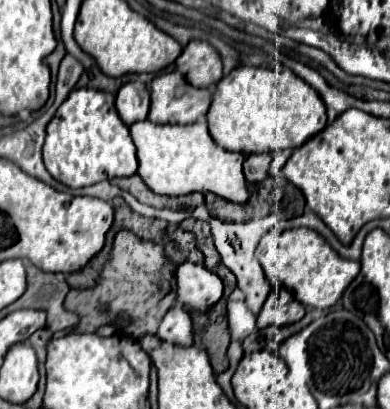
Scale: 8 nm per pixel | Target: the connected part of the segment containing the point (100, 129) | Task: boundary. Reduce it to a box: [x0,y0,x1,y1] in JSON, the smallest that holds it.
[42,89,138,189]

